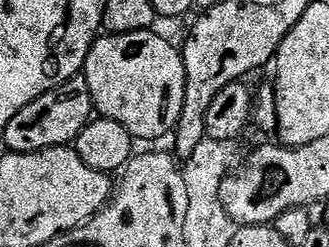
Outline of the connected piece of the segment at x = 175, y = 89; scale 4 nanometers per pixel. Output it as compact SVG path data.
M150 30L124 35L104 34L89 49L81 73L87 78L95 111L104 119L112 119L117 121L117 125L125 125L125 129L136 140L159 139L162 135L170 136L174 132L185 101L185 65L178 46L161 41Z

